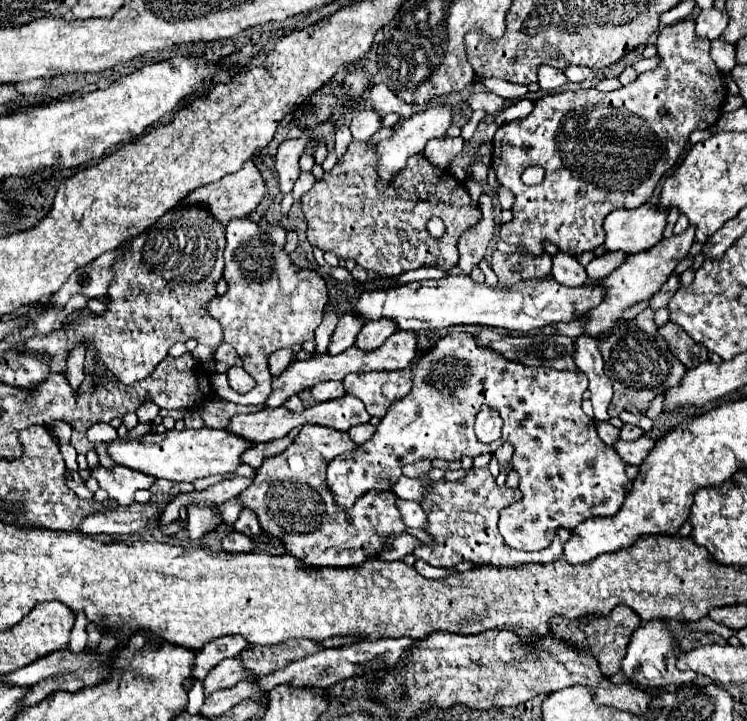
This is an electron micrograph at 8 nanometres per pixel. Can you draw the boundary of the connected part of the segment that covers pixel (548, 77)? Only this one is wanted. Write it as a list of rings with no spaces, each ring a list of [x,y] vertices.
[[[542,65],[538,69],[538,85],[540,85],[540,89],[554,91],[554,89],[560,89],[562,85],[566,85],[566,83],[568,83],[568,79],[566,79],[564,71],[554,69],[550,65]]]

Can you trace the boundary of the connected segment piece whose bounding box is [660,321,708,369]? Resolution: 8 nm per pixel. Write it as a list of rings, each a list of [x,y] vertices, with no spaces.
[[[668,321],[664,327],[660,327],[660,335],[668,343],[668,349],[674,353],[674,357],[686,367],[692,369],[704,361],[708,361],[708,351],[704,345],[692,341],[676,323]]]

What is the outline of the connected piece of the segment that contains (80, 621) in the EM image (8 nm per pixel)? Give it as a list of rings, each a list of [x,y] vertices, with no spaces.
[[[84,613],[76,615],[76,623],[74,623],[74,629],[72,629],[72,641],[70,641],[70,651],[72,653],[84,651],[84,645],[86,645],[86,625],[88,625],[88,621],[84,621]]]

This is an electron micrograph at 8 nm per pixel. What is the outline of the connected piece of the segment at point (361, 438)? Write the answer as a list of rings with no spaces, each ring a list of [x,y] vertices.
[[[364,423],[364,425],[352,427],[348,433],[350,433],[350,437],[352,437],[358,445],[362,445],[362,443],[366,443],[366,441],[376,433],[376,427],[372,427],[370,423]]]

